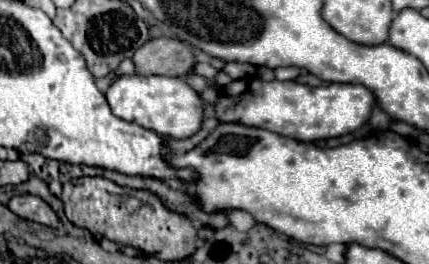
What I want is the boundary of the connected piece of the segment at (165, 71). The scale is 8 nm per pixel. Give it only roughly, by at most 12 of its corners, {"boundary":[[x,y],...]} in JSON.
{"boundary":[[160,36],[134,54],[136,74],[184,76],[196,56],[186,42]]}

